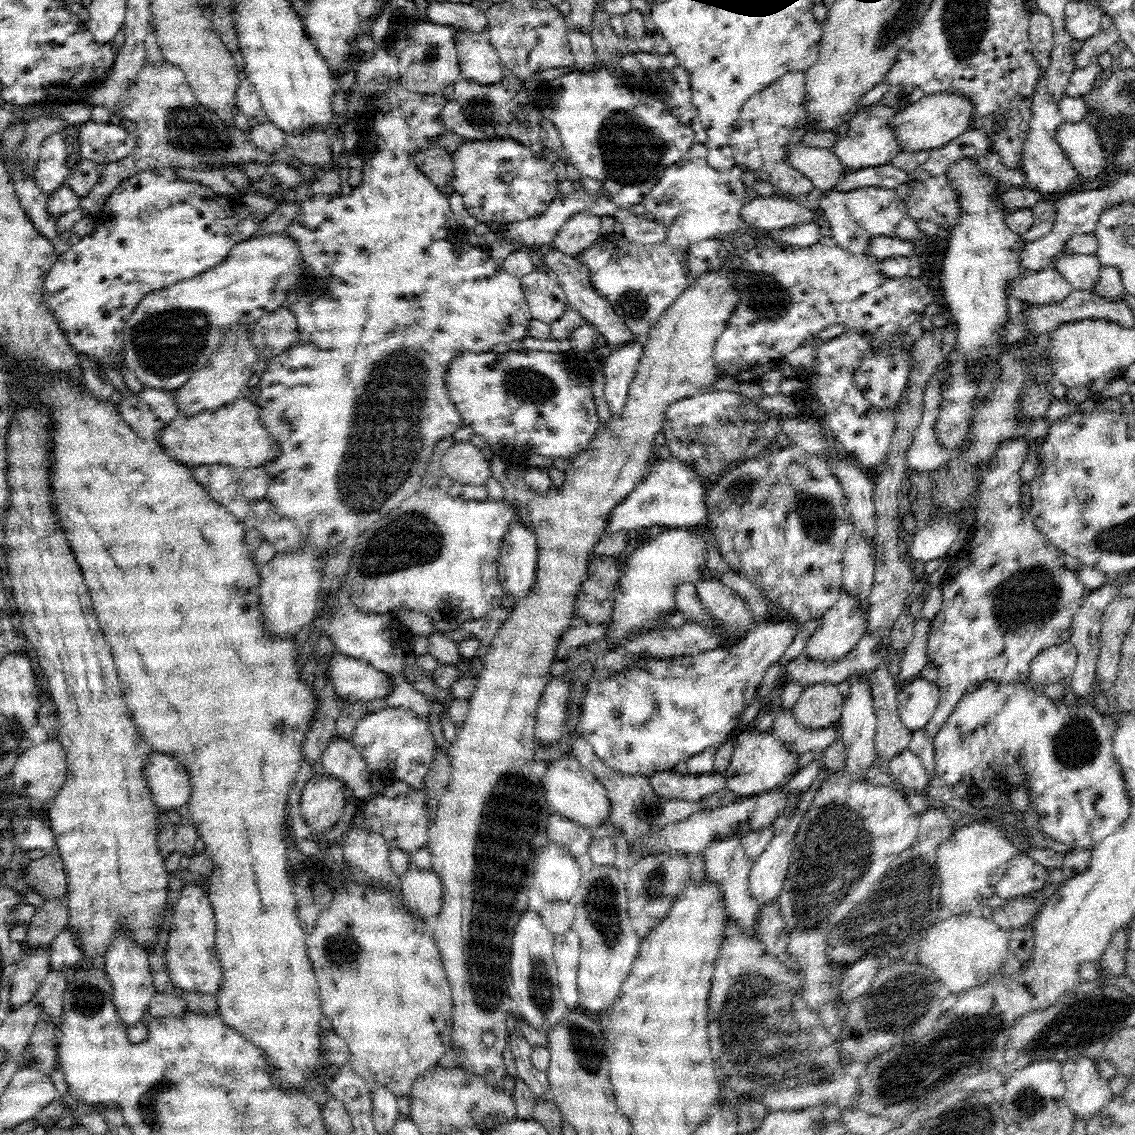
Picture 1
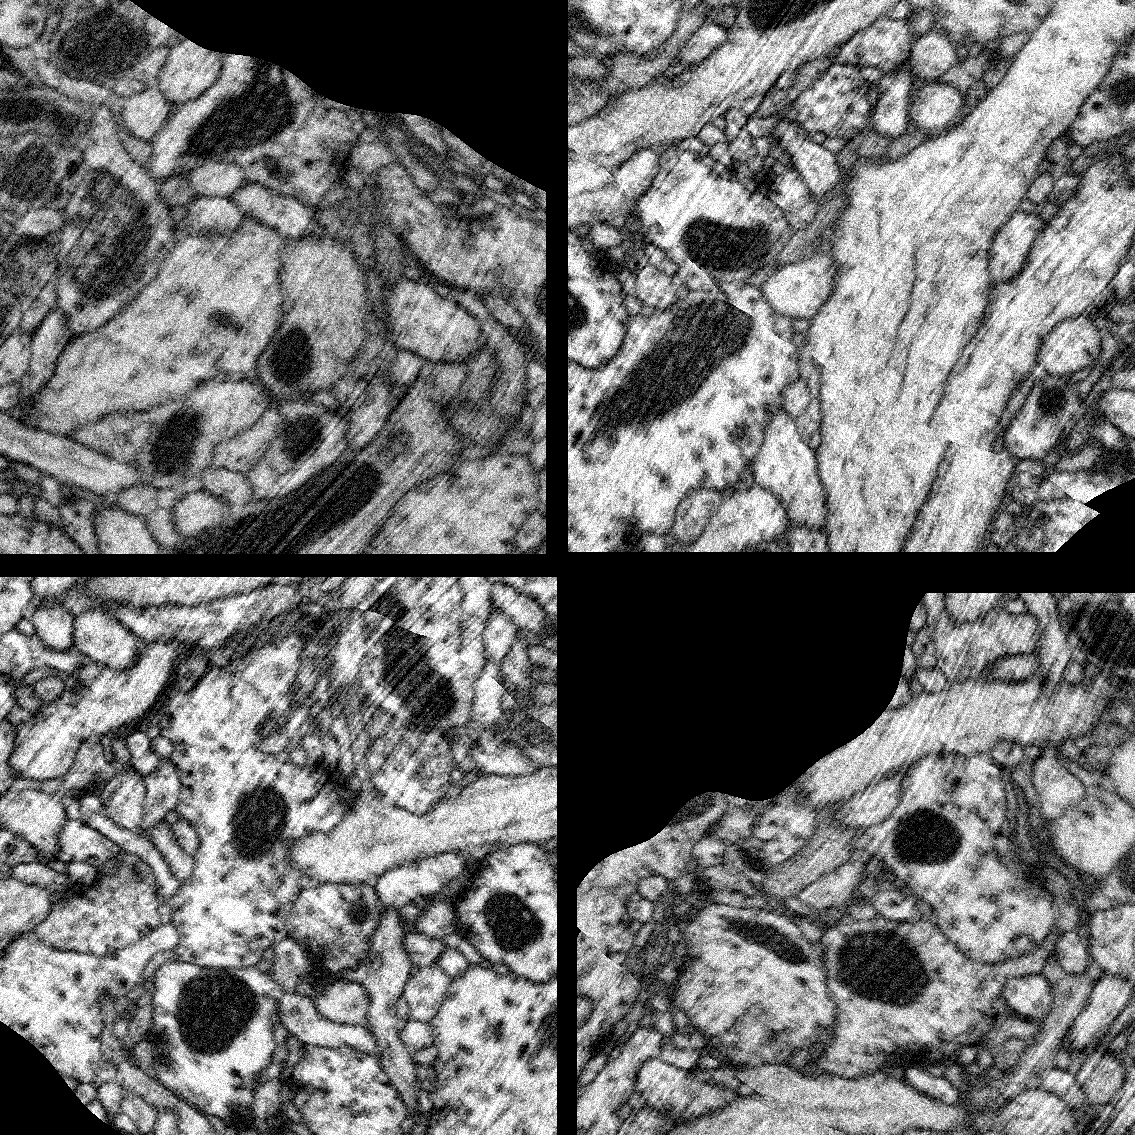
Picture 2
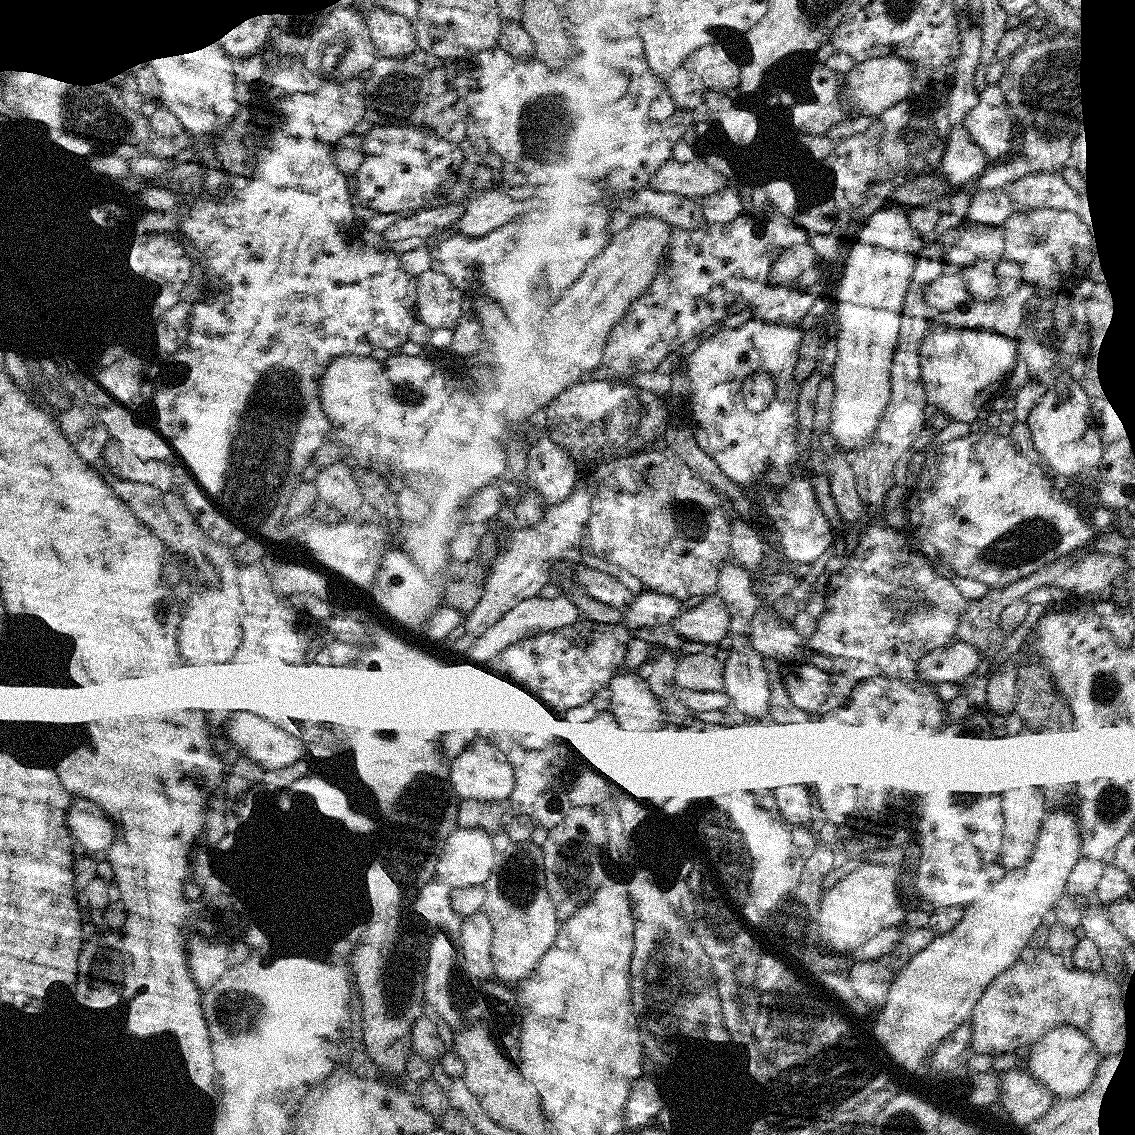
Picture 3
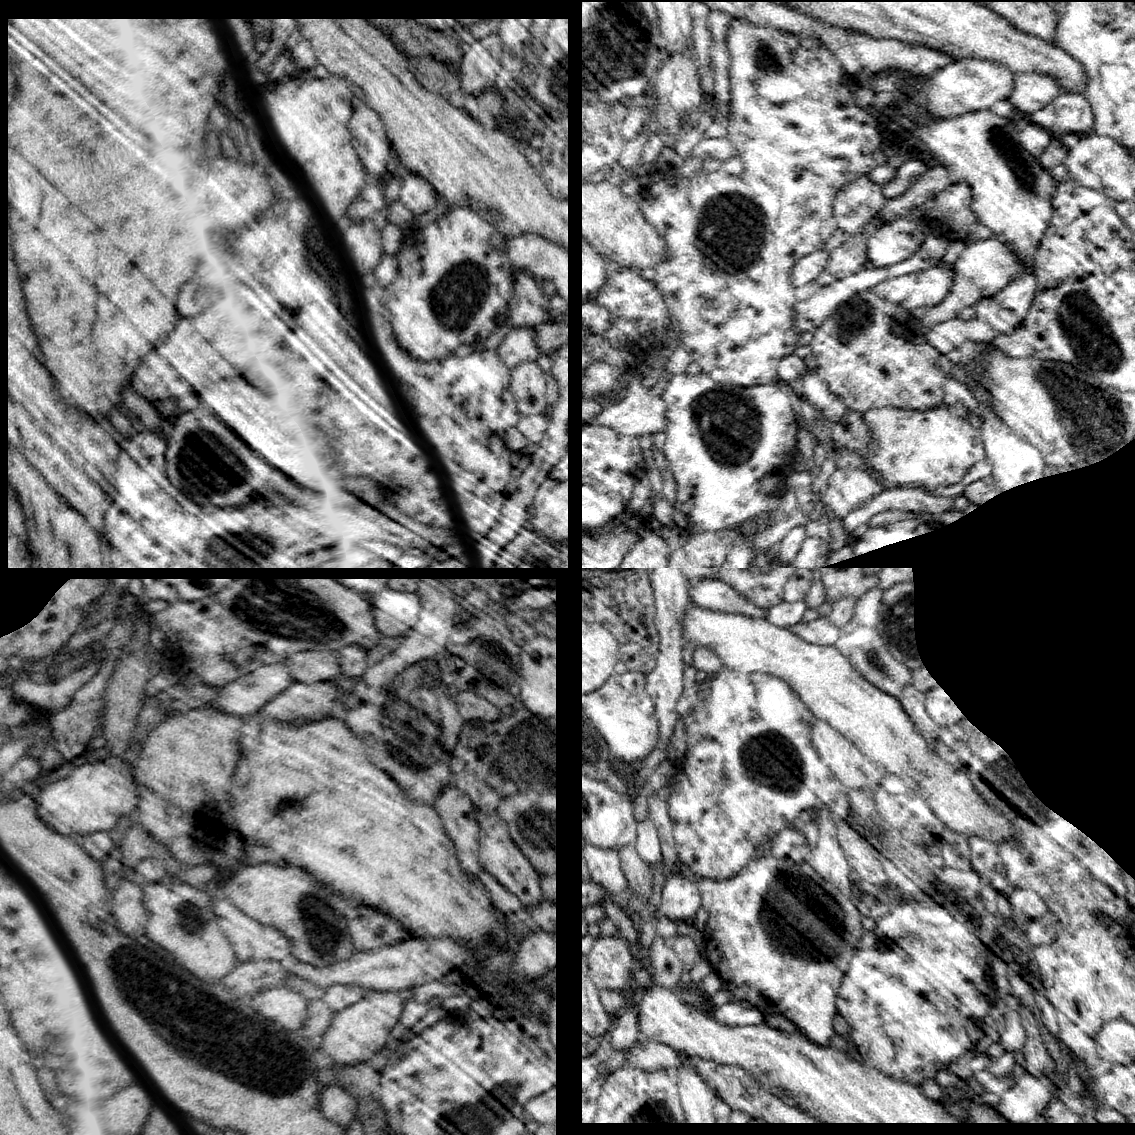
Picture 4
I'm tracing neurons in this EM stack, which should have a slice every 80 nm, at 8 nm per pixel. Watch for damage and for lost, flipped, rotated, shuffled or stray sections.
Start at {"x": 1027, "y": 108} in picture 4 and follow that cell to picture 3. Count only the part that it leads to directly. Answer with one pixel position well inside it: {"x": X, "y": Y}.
{"x": 981, "y": 277}

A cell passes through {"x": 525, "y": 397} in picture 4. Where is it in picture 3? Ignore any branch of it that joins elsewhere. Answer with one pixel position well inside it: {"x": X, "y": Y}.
{"x": 438, "y": 302}

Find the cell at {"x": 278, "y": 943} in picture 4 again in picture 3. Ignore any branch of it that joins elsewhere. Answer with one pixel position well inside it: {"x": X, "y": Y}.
{"x": 476, "y": 934}

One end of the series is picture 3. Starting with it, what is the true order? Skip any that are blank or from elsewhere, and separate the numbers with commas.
3, 1, 2, 4

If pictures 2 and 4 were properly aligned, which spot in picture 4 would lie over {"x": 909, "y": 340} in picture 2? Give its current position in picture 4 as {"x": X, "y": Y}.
{"x": 71, "y": 189}

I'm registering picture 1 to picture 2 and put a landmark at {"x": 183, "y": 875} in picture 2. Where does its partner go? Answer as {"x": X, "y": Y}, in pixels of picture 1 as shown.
{"x": 762, "y": 211}

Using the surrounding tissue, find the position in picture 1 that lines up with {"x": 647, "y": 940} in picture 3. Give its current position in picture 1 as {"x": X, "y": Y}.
{"x": 725, "y": 961}

